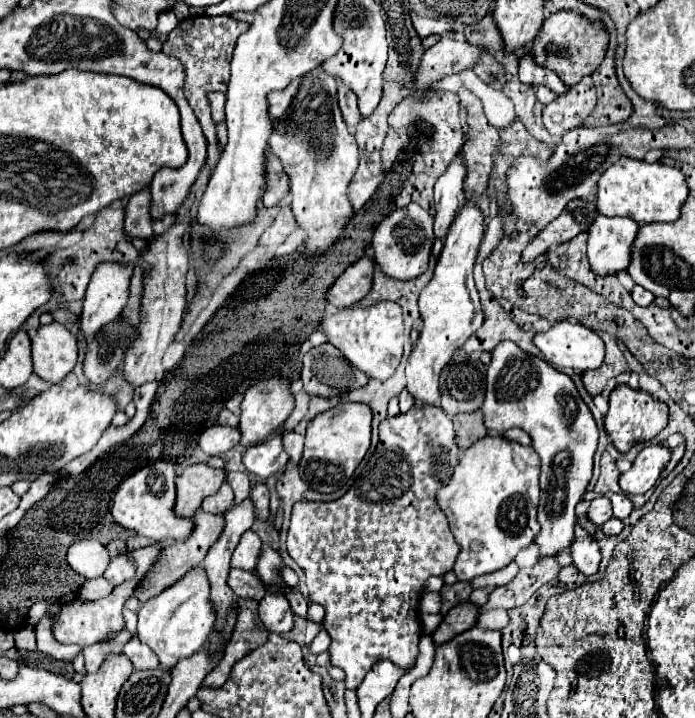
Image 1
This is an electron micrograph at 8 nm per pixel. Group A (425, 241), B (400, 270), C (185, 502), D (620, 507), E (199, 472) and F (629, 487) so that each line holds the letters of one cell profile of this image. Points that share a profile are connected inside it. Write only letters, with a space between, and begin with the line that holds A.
A B
C E
D
F

